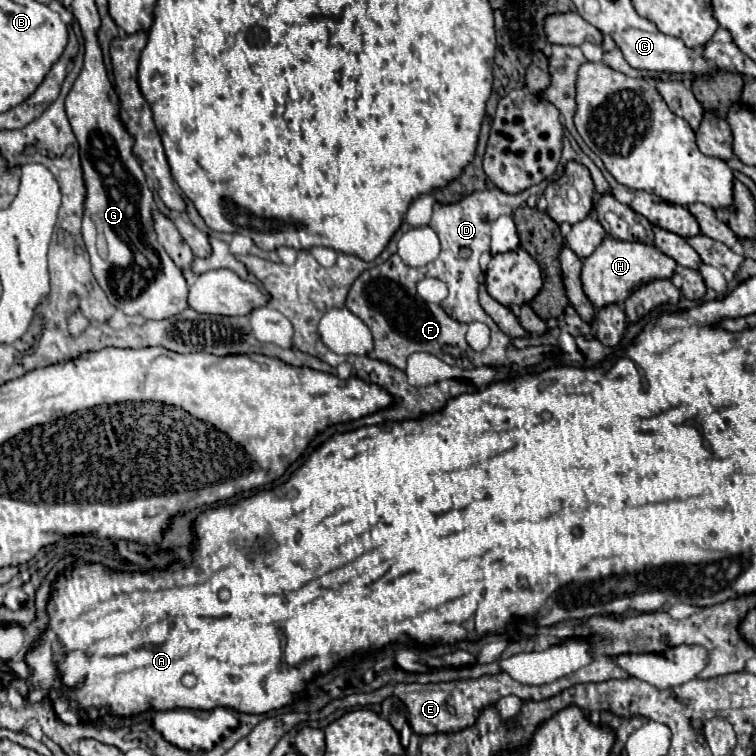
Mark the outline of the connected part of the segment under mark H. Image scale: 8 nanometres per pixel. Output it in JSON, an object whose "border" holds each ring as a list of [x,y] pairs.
{"border":[[[606,236],[602,240],[600,248],[596,248],[596,252],[592,252],[592,256],[588,256],[588,260],[582,262],[580,278],[582,278],[582,286],[584,286],[588,300],[596,308],[602,308],[608,304],[622,304],[638,286],[642,286],[650,280],[670,278],[674,274],[676,266],[678,264],[670,256],[666,256],[652,244],[624,242],[624,240]]]}

